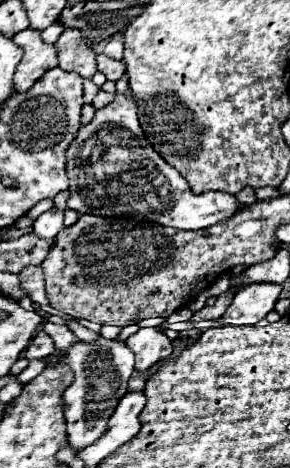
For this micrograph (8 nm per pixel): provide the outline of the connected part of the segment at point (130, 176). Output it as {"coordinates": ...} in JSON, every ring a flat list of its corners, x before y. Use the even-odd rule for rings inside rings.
{"coordinates":[[114,92,114,100,96,110,90,124,84,124,76,132,76,140,68,146,66,152,66,172,68,172,68,202,66,206,70,210,76,210,78,214,96,214,96,216,110,216,110,218,132,218,132,220,144,220,144,222,156,222,170,228,182,228,182,230,200,230,208,228,216,222,228,220,236,208,238,200,232,194,226,192,202,192,202,196,194,196,194,192,188,188,188,182,176,172,176,168,168,166,168,162,148,144,140,120,138,120,138,104,132,92,120,94]]}

